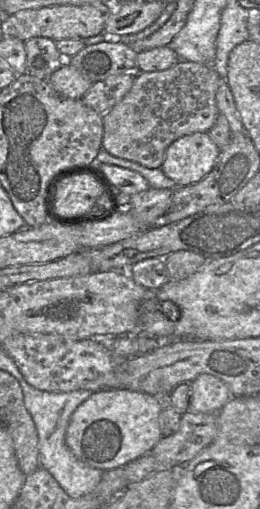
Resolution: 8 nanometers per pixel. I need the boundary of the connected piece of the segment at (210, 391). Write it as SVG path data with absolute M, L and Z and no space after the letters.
M200 374L190 383L188 412L218 412L233 394L228 385L210 374Z

